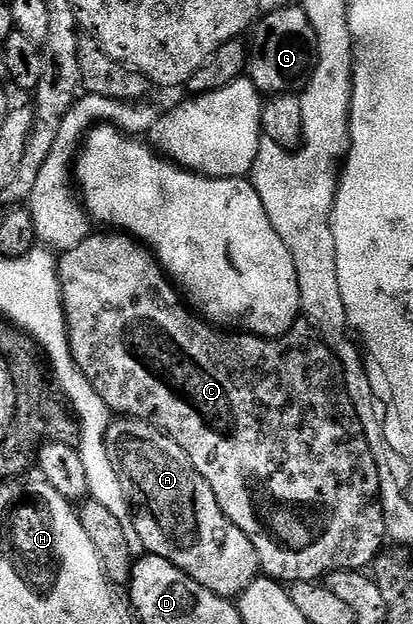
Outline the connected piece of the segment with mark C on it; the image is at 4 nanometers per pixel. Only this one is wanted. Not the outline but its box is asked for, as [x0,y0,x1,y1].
[59,232,387,584]

